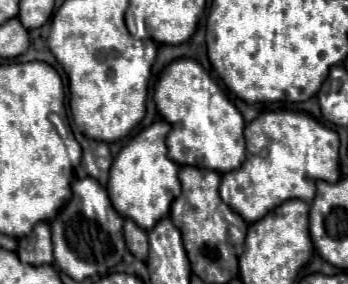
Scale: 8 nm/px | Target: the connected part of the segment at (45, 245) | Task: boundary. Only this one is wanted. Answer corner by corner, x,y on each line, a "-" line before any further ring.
47,222
37,224
27,238
19,240
17,256
21,262
31,266
53,264
53,244
51,244
51,230

